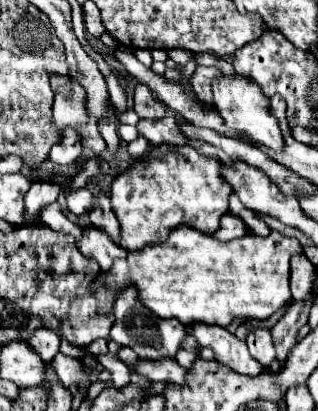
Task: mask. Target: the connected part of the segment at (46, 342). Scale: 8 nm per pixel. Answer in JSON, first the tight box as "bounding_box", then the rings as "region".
{"bounding_box":[26,328,60,364],"region":[[[38,328],[26,342],[30,344],[30,348],[34,348],[34,352],[38,352],[38,356],[42,356],[46,364],[58,354],[58,346],[60,346],[58,334],[46,328]]]}

